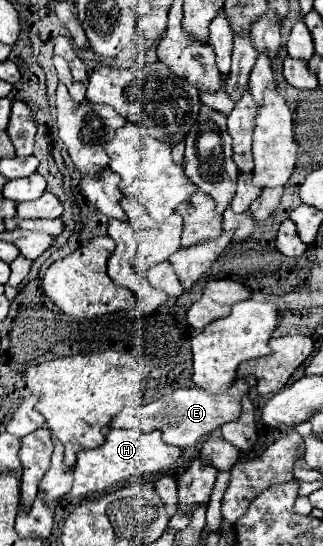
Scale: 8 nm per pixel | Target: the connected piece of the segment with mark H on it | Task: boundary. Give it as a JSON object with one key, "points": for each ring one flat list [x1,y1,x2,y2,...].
{"points":[[111,428,103,446,93,448,93,450,81,448,77,452,77,464,73,468,73,488,67,494,67,498,77,498,77,496,93,494,93,492,103,492,103,490,111,488,113,484,123,482,123,480,127,480,135,474,153,474,153,472,165,470,179,460,181,452,183,450,177,448,177,446,167,446,161,440,159,430,155,430,151,434,145,434,139,428,131,428,131,430]]}

